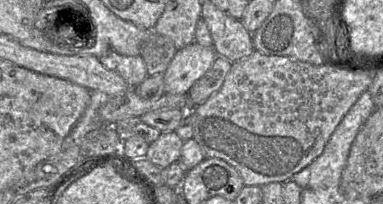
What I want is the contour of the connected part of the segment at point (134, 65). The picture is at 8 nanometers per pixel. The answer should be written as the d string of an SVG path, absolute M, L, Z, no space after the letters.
M108 51L99 58L104 67L118 73L131 88L136 88L147 76L144 59L140 56L123 56Z

